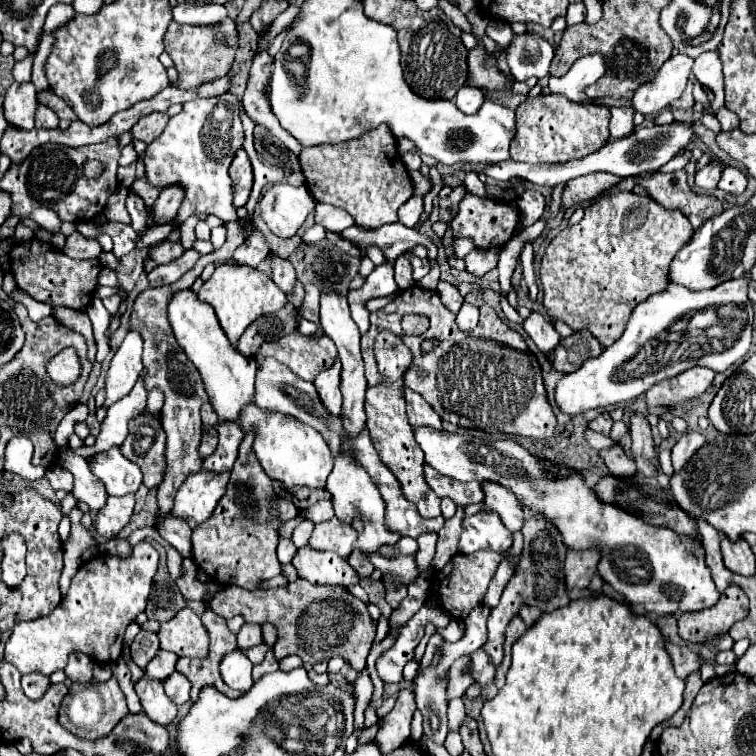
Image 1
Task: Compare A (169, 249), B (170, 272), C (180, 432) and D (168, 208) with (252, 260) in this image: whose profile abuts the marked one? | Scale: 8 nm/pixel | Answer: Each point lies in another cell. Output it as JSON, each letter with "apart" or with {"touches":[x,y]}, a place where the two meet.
{"A":"apart","B":"apart","C":{"touches":[237,246]},"D":"apart"}

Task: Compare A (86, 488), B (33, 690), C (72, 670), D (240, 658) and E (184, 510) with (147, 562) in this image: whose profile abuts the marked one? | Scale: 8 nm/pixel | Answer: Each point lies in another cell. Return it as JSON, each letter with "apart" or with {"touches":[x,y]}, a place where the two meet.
{"A":"apart","B":{"touches":[35,672]},"C":{"touches":[78,651]},"D":"apart","E":"apart"}

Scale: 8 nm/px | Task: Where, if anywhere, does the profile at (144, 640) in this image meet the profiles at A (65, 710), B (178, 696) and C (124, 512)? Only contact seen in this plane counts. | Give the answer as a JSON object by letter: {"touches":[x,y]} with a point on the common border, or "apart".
{"A":"apart","B":"apart","C":"apart"}

